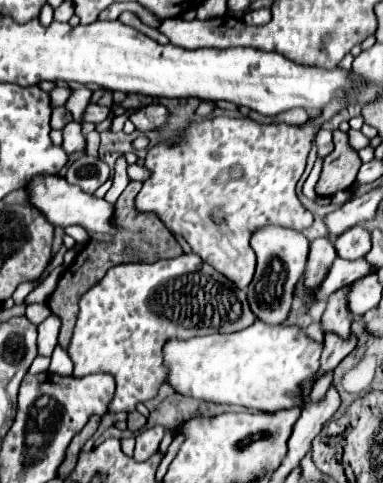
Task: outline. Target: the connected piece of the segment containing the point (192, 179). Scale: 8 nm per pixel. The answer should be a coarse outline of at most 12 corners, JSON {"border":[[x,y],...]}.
{"border":[[212,118],[148,150],[136,204],[246,288],[302,232],[316,130]]}

